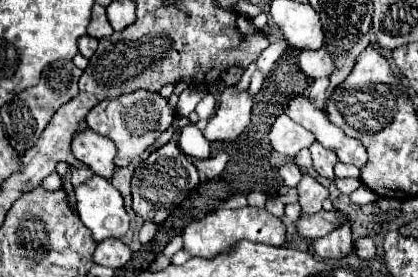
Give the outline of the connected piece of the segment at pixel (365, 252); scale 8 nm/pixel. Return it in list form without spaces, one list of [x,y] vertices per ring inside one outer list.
[[[359,238],[359,240],[355,242],[355,252],[357,252],[357,256],[359,256],[361,260],[373,258],[373,256],[375,256],[375,244],[373,244],[373,240],[371,240],[371,238]]]

